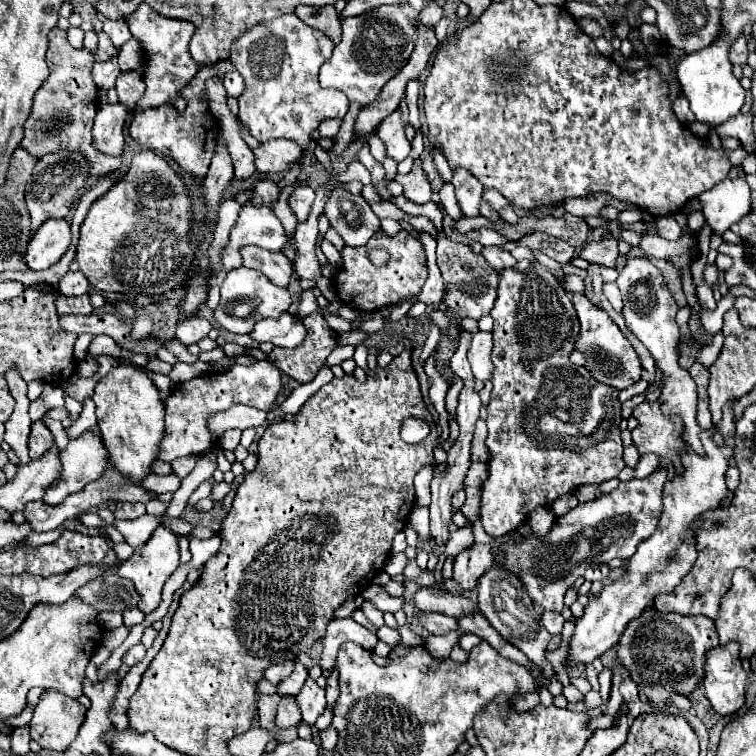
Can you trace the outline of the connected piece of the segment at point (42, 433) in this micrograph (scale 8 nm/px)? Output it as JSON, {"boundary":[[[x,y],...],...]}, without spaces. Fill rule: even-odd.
{"boundary":[[[42,421],[32,423],[30,441],[28,441],[30,457],[32,457],[32,459],[42,457],[42,453],[46,453],[46,451],[48,451],[52,445],[54,445],[54,437],[52,437],[52,433],[46,429],[46,425],[44,425]]]}

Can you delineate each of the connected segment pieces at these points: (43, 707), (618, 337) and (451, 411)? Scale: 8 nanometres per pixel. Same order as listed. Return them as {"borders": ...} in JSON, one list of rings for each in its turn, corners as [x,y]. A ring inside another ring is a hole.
{"borders":[[[[54,689],[42,693],[34,717],[30,721],[30,735],[44,749],[64,751],[76,739],[84,723],[86,707]]],[[[572,293],[572,303],[574,303],[578,319],[580,319],[580,335],[576,341],[576,351],[584,353],[584,357],[586,357],[584,367],[590,371],[590,375],[596,381],[610,385],[618,391],[636,383],[642,375],[642,365],[640,365],[640,359],[638,359],[634,347],[622,335],[618,325],[608,317],[608,313],[604,309],[590,303],[590,299],[584,293]]],[[[456,377],[452,386],[450,386],[446,396],[446,410],[449,415],[456,417],[456,408],[458,405],[458,395],[464,385],[462,379]]]]}

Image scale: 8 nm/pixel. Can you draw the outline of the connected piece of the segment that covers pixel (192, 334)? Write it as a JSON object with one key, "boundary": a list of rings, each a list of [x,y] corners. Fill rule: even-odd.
{"boundary":[[[194,315],[194,317],[178,321],[178,325],[176,325],[176,339],[182,341],[184,345],[192,345],[192,343],[198,343],[200,339],[208,337],[210,329],[212,329],[212,325],[206,319]]]}

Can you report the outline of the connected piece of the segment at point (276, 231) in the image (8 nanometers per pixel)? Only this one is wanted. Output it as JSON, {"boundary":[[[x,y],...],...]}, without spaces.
{"boundary":[[[244,203],[244,205],[242,205],[240,215],[238,215],[238,221],[236,221],[236,225],[234,225],[232,231],[230,231],[230,241],[228,241],[228,245],[226,245],[224,251],[222,251],[221,271],[218,272],[216,279],[213,280],[212,287],[209,290],[206,305],[211,308],[211,310],[214,310],[219,304],[220,286],[226,278],[228,271],[242,265],[240,249],[246,247],[246,245],[256,245],[256,247],[262,247],[262,249],[268,249],[268,251],[282,251],[282,247],[286,245],[286,233],[284,233],[282,223],[276,219],[276,215],[274,215],[270,209],[258,207],[258,205],[250,205],[250,203]]]}

